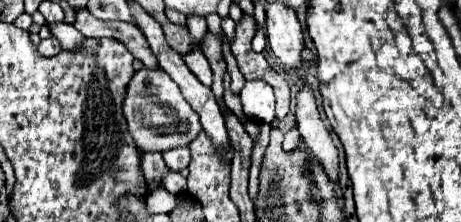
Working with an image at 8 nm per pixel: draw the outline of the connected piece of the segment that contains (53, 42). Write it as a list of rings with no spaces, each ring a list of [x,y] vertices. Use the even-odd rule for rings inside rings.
[[[48,37],[48,39],[40,41],[38,51],[40,51],[40,55],[44,55],[44,57],[54,57],[54,55],[58,55],[58,53],[62,51],[62,45],[58,43],[56,37]]]

